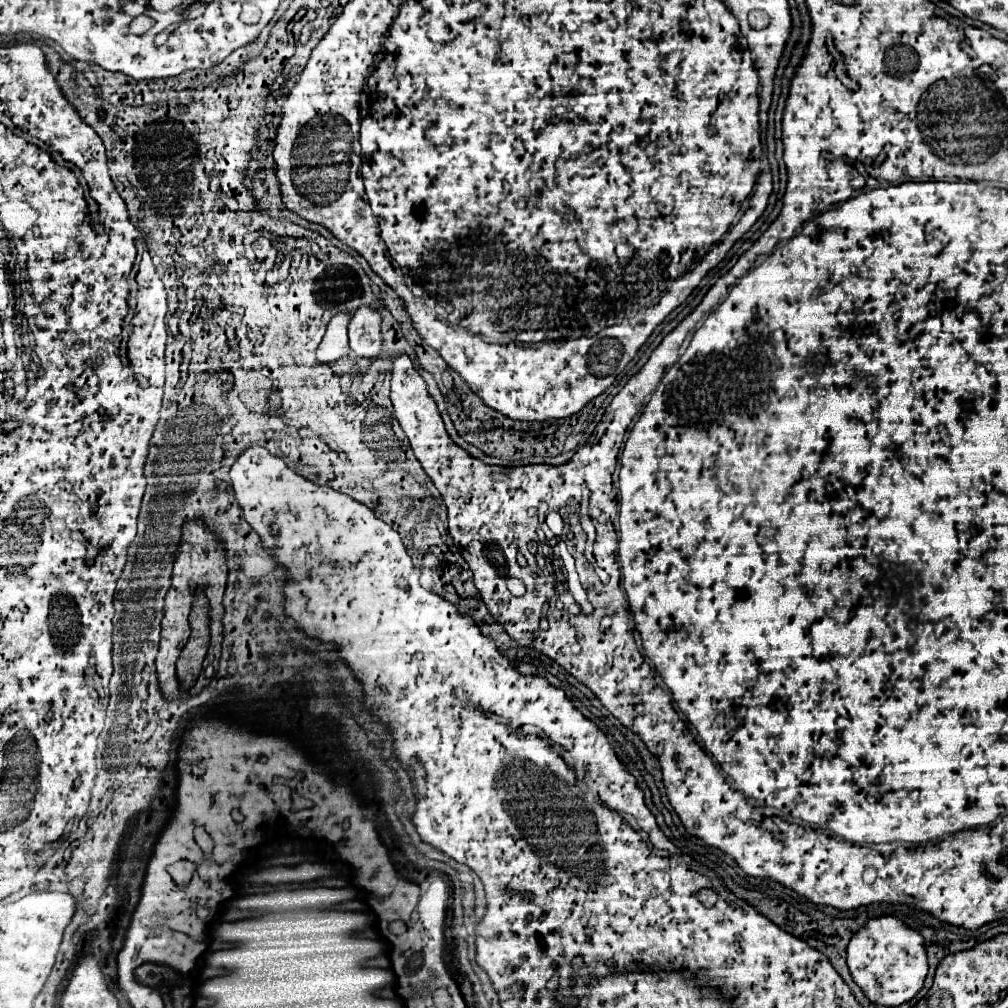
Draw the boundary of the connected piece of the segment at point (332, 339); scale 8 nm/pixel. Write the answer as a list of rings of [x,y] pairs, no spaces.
[[[343,312],[333,316],[321,344],[317,346],[317,352],[315,352],[317,360],[329,360],[327,350],[331,350],[331,360],[339,360],[339,358],[351,354],[351,348],[347,344],[347,324],[349,324],[349,320],[351,320],[351,316],[343,314]]]

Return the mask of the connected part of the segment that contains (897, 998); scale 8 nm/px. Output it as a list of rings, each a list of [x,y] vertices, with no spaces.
[[[893,916],[873,918],[853,934],[847,946],[847,966],[855,984],[871,1002],[881,1006],[899,1006],[921,990],[927,976],[923,938]]]

